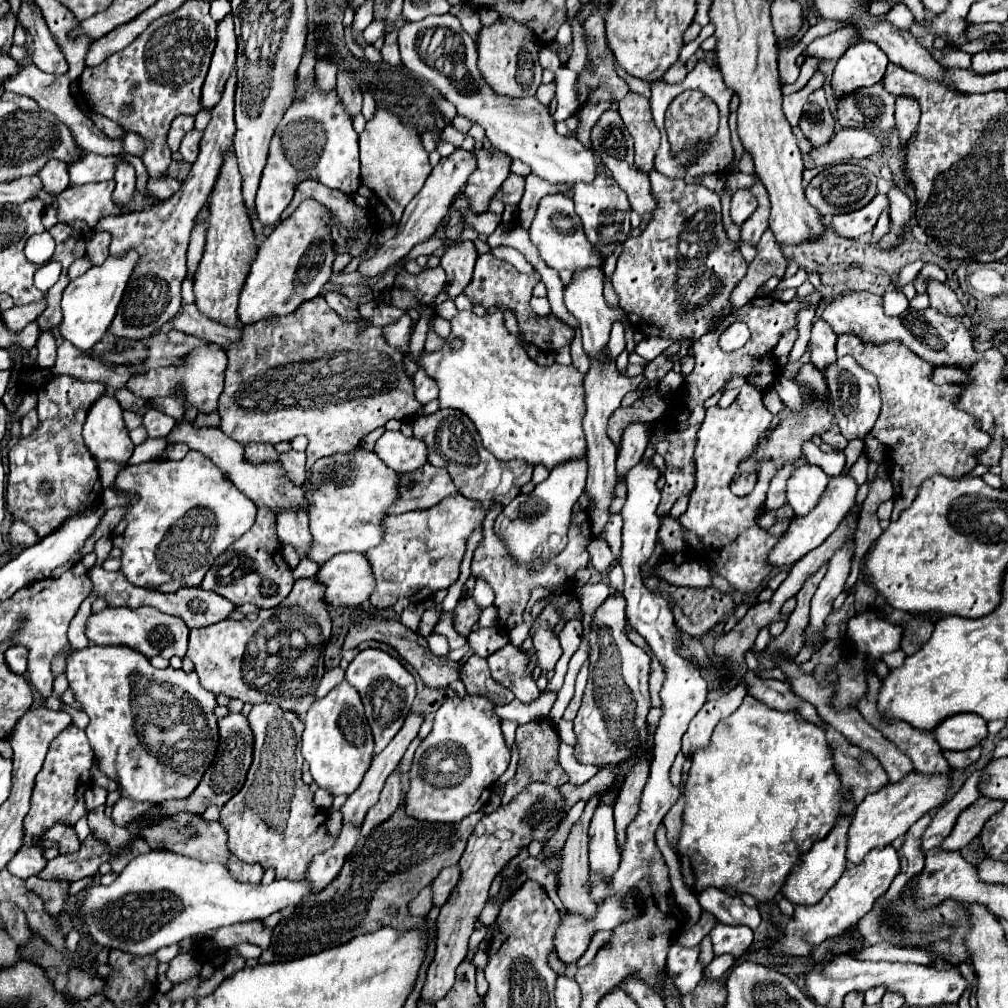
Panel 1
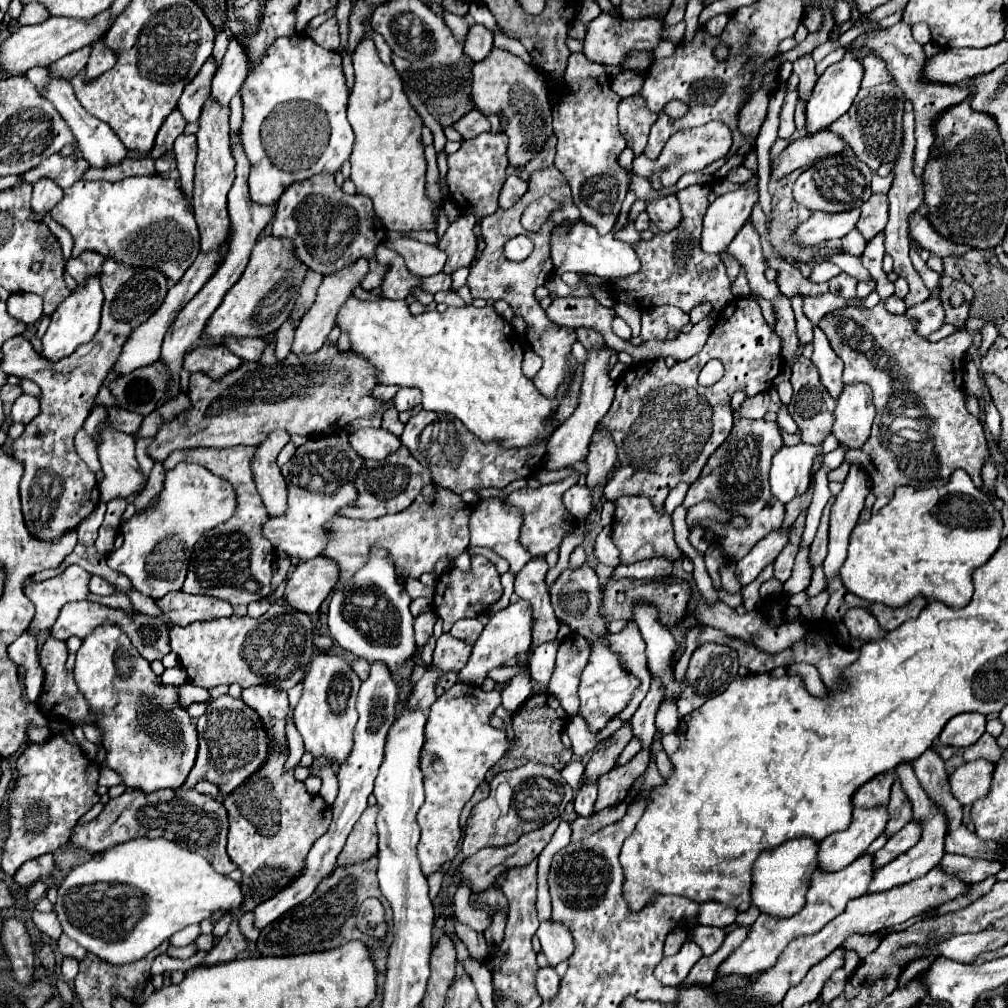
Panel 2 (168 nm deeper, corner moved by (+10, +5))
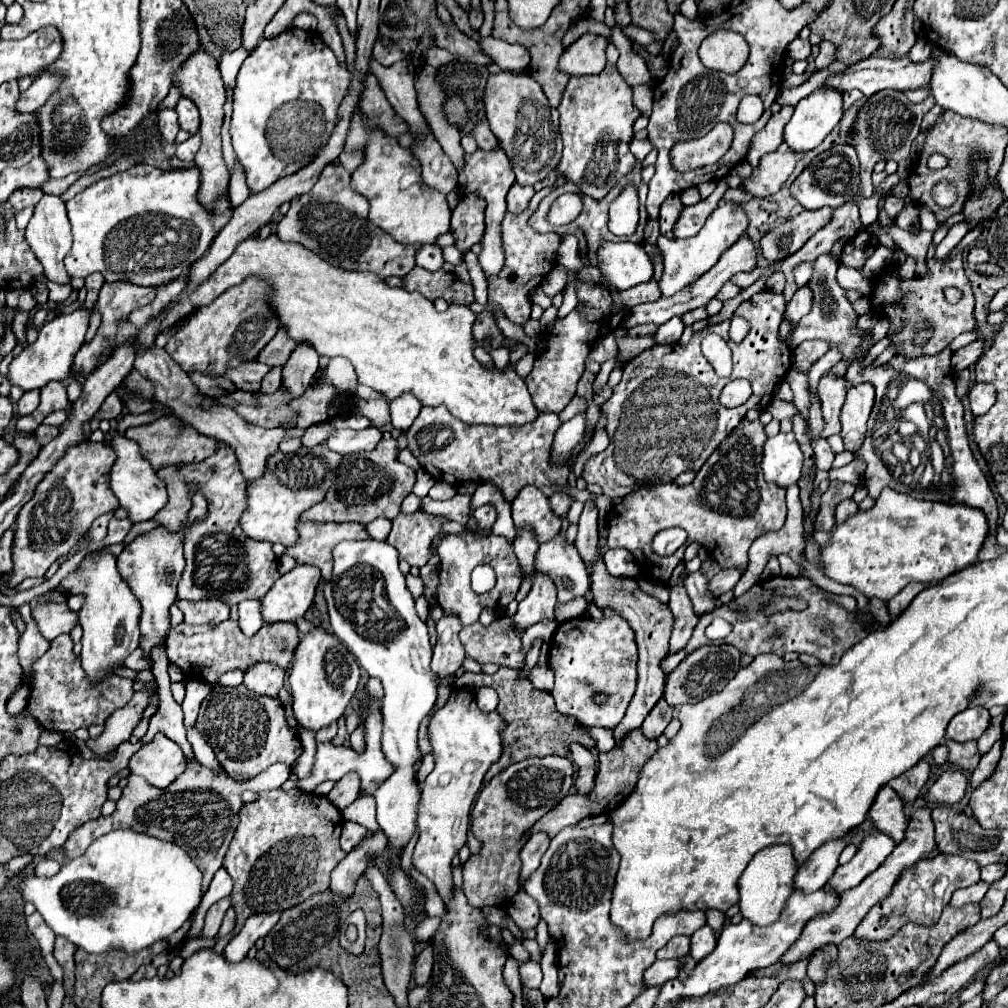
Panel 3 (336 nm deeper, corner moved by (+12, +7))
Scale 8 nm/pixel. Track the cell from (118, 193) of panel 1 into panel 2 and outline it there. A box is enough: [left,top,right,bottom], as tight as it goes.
[25,66,127,168]

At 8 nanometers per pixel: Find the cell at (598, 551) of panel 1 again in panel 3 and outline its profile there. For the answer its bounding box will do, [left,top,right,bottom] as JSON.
[603,548,639,578]

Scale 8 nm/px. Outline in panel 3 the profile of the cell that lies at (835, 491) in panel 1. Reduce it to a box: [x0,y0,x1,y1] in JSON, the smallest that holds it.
[707,568,743,596]

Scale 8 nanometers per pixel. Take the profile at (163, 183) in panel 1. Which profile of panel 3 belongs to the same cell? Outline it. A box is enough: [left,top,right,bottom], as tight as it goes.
[41,174,81,196]

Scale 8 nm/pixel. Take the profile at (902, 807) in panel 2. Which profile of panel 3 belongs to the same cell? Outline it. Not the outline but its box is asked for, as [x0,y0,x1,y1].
[889,758,931,806]

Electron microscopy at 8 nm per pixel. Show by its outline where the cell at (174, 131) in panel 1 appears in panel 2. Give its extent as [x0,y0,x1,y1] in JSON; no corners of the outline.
[149,108,187,160]

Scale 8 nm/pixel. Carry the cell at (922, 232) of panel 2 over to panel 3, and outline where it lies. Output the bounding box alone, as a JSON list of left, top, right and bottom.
[967,248,989,266]

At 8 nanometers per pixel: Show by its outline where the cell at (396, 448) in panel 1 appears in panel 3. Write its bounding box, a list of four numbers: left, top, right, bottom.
[325,426,381,454]

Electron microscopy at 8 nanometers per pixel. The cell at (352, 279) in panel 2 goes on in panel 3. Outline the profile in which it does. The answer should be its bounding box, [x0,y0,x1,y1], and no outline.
[281,348,319,398]

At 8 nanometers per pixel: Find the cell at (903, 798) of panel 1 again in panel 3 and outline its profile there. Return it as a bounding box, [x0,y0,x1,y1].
[793,836,847,894]

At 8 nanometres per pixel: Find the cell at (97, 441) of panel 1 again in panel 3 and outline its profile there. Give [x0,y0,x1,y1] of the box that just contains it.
[109,436,167,524]

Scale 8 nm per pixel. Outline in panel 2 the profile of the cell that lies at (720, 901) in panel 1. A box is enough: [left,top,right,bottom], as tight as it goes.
[697,900,739,928]

